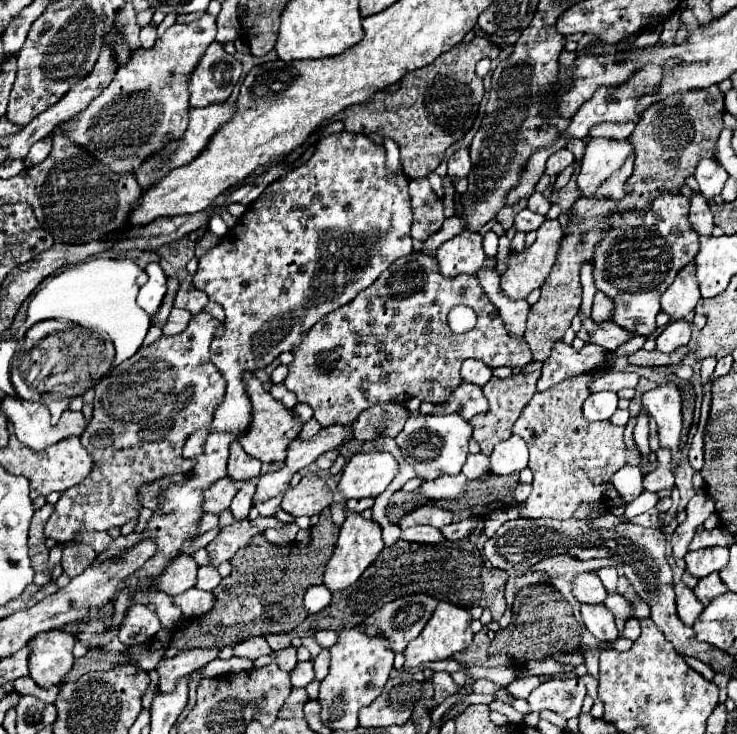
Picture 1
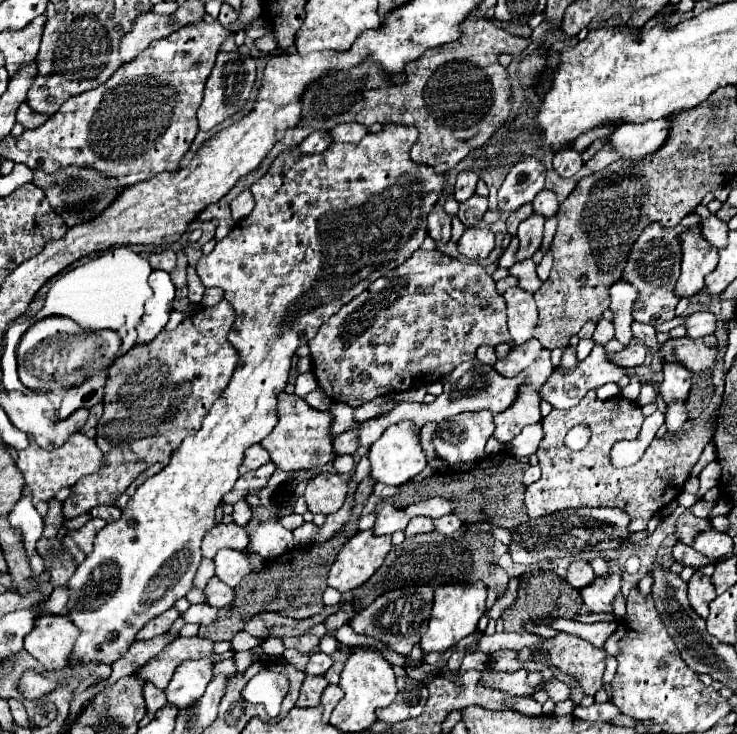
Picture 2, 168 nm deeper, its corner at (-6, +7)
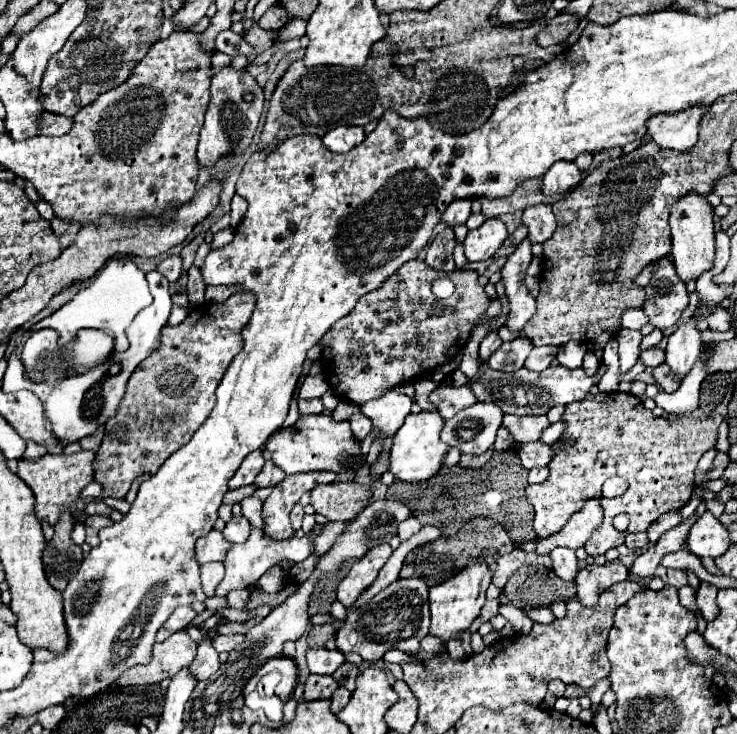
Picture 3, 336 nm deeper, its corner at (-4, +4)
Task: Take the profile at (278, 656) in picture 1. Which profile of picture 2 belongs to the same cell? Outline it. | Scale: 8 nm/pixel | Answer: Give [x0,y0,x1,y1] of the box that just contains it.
[282,634,320,654]

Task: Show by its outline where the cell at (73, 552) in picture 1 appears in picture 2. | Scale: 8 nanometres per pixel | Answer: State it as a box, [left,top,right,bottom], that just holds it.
[68,518,106,554]

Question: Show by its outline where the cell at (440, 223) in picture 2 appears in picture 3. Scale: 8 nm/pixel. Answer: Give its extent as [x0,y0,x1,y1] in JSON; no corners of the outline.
[426,227,456,273]

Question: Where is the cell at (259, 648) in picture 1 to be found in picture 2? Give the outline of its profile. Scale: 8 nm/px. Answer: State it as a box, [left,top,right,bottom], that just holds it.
[232,632,260,652]

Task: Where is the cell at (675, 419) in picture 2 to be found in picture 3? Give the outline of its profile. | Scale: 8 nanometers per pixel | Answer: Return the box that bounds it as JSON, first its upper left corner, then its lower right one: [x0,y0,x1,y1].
[654,355,708,415]

